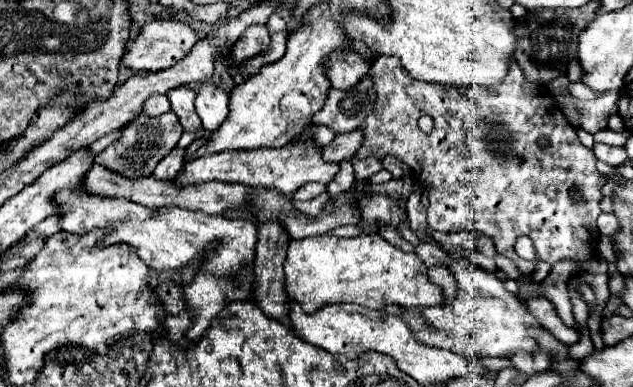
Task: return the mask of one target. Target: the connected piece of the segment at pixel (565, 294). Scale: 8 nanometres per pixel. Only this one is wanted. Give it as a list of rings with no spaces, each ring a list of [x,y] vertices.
[[[561,262],[561,264],[553,266],[551,274],[543,280],[545,298],[549,298],[555,304],[561,320],[573,330],[579,330],[579,328],[577,328],[575,316],[573,316],[573,310],[571,310],[567,280],[569,280],[571,274],[577,274],[577,272],[579,272],[579,266],[575,262]]]

